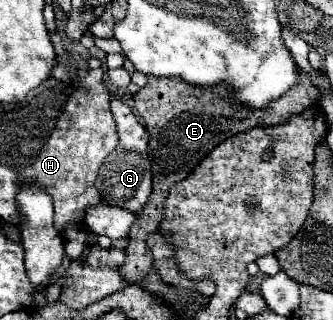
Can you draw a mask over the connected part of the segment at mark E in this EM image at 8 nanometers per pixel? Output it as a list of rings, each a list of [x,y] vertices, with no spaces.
[[[302,72],[302,82],[296,88],[288,90],[280,100],[272,102],[268,108],[244,110],[230,104],[224,86],[210,90],[210,88],[188,86],[186,82],[182,82],[182,78],[148,76],[148,84],[132,96],[132,106],[150,134],[148,150],[150,150],[154,178],[152,178],[150,200],[138,212],[138,222],[134,222],[136,226],[132,226],[130,230],[126,260],[124,266],[120,268],[122,288],[126,288],[128,284],[139,284],[152,268],[152,254],[146,246],[146,238],[148,234],[158,232],[158,226],[164,218],[164,200],[168,196],[170,186],[184,180],[198,166],[198,162],[202,162],[204,156],[208,156],[210,150],[214,150],[226,138],[256,126],[284,124],[294,114],[302,114],[304,110],[316,106],[316,86],[310,82],[310,76]]]

